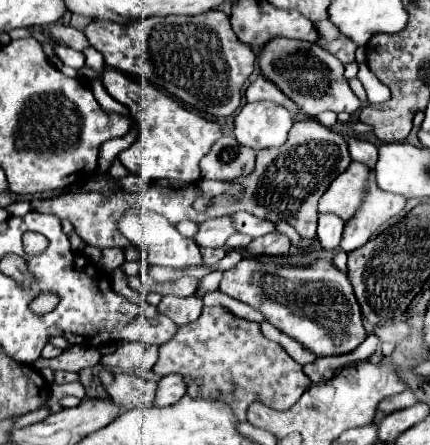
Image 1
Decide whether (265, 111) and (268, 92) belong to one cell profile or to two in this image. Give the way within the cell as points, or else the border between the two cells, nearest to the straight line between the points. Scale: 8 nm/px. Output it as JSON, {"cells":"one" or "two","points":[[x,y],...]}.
{"cells":"two","points":[[248,102],[272,101],[286,106],[289,111],[292,111],[292,114],[296,115]]}

